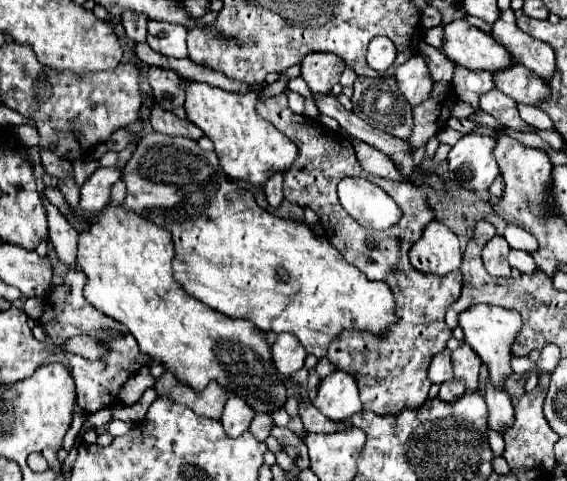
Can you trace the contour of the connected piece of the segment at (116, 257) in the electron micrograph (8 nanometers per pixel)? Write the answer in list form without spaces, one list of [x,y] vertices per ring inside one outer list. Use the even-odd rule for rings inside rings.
[[[108,203],[106,209],[98,213],[90,227],[78,237],[76,263],[88,277],[84,287],[86,301],[104,315],[122,323],[138,341],[142,353],[150,355],[154,361],[160,361],[168,371],[176,373],[180,381],[188,383],[196,391],[202,391],[210,381],[218,381],[222,387],[242,397],[256,413],[272,413],[274,409],[284,407],[286,389],[282,385],[282,375],[272,363],[264,333],[258,333],[250,321],[222,315],[188,295],[184,287],[172,277],[172,259],[172,233],[148,219],[138,217],[138,213],[120,209],[116,203]]]

